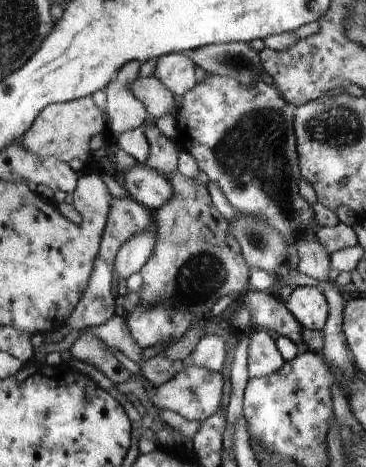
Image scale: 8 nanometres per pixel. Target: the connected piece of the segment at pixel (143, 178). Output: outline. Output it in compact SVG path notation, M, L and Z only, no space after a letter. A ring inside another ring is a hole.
M143 162L118 174L118 178L126 193L149 211L159 210L172 197L167 177L147 167Z

